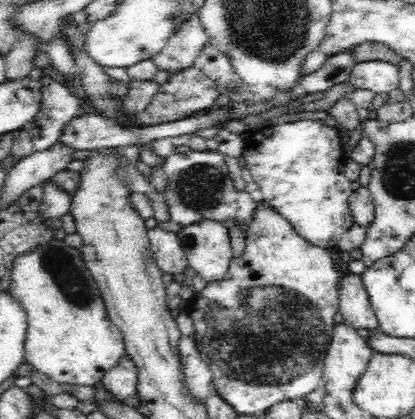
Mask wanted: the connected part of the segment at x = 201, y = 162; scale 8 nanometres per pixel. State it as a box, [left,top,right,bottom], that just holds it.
[161,150,258,238]

